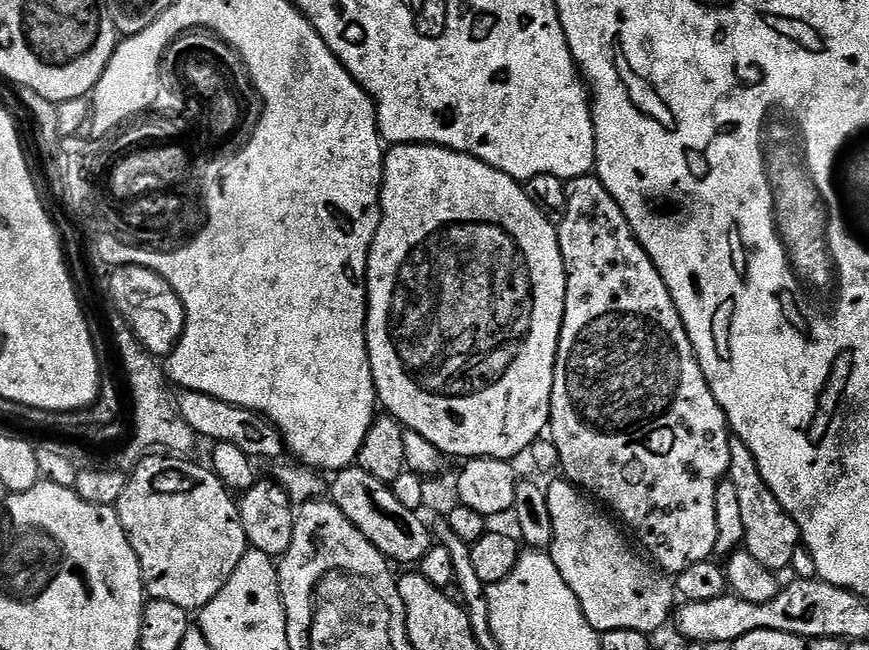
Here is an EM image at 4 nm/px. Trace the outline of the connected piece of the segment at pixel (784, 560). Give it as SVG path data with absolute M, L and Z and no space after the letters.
M735 438L730 439L730 466L727 479L732 480L738 489L738 503L742 510L742 530L744 531L743 547L750 554L754 554L754 558L758 558L762 566L766 566L777 574L783 573L783 568L791 566L796 551L801 551L800 531L794 518L786 514L782 502L774 498L770 486L766 486L762 478L762 470L758 470L758 462L754 454L750 454L746 442Z

